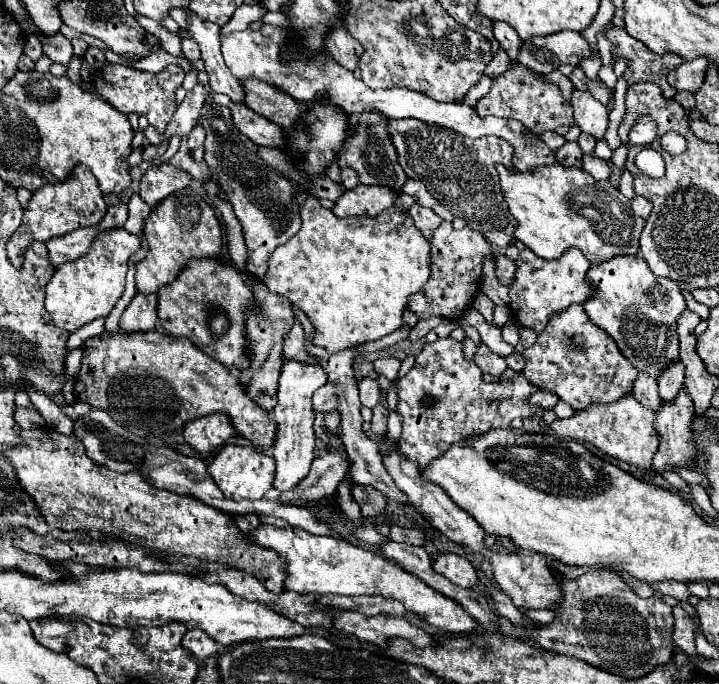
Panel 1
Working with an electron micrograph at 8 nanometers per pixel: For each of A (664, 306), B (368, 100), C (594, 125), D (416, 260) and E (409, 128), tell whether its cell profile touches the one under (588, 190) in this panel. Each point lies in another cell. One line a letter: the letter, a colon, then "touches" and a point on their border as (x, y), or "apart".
A: touches (614, 256)
B: touches (534, 167)
C: apart
D: apart
E: touches (503, 195)

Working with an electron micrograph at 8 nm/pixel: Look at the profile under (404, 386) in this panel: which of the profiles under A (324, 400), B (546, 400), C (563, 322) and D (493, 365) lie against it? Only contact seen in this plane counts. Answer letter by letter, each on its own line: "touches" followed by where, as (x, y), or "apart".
A: apart
B: touches (534, 404)
C: touches (529, 380)
D: touches (477, 366)

